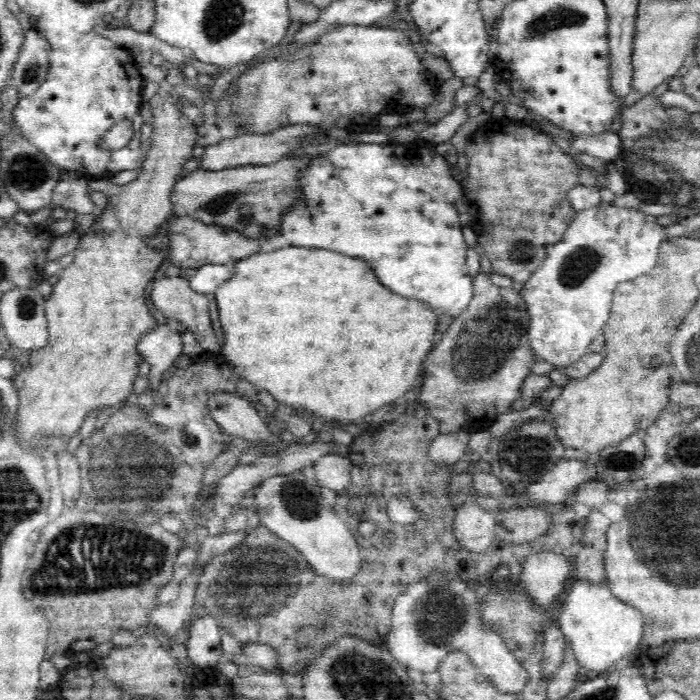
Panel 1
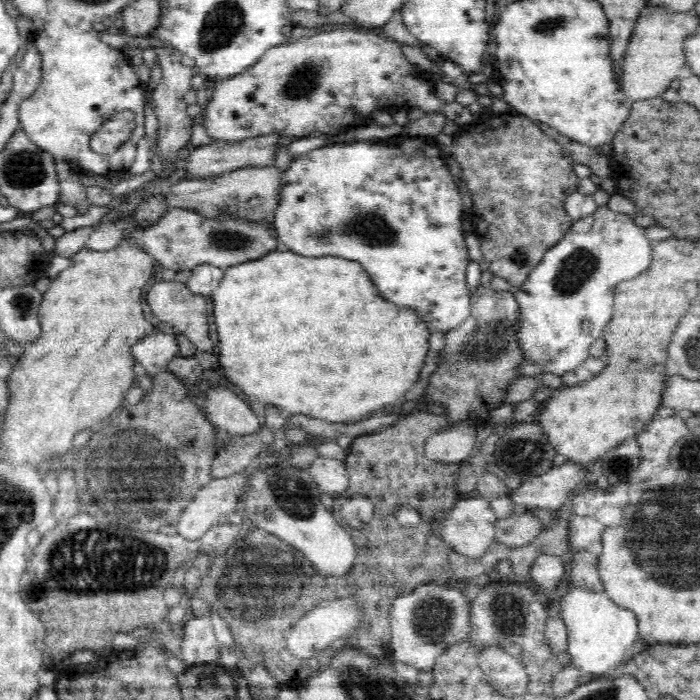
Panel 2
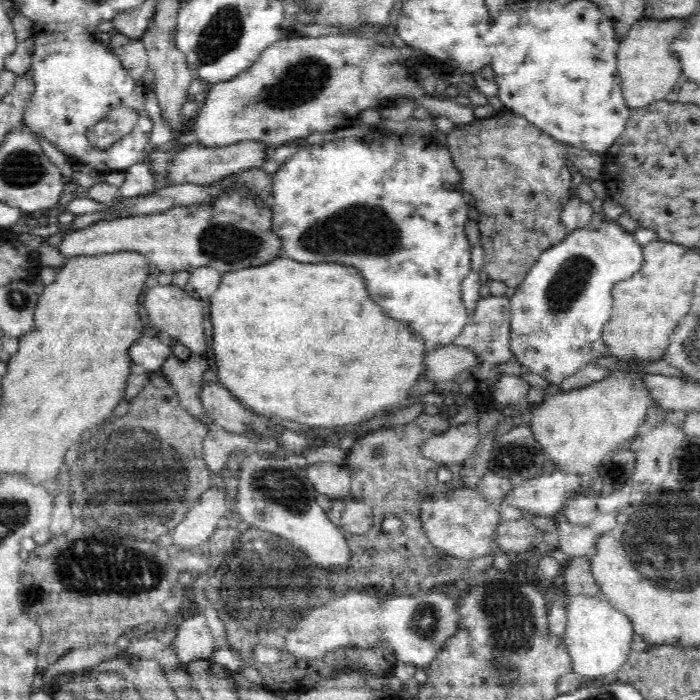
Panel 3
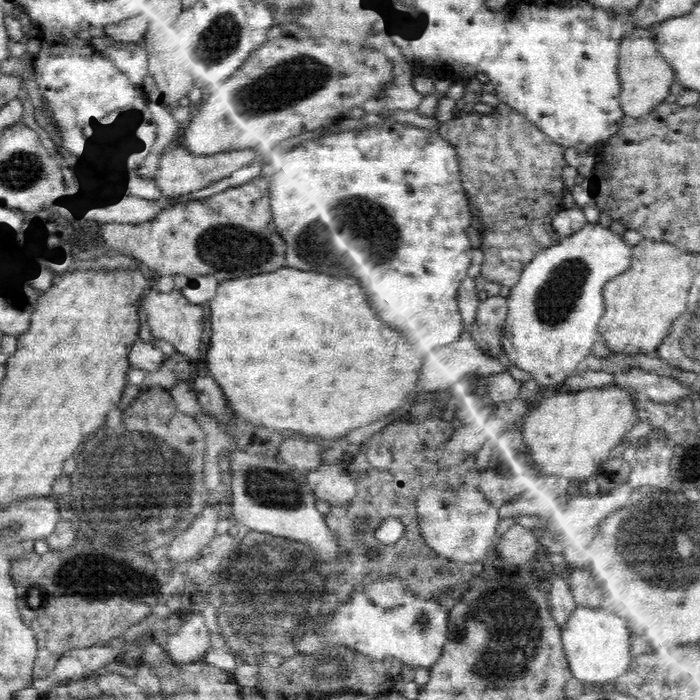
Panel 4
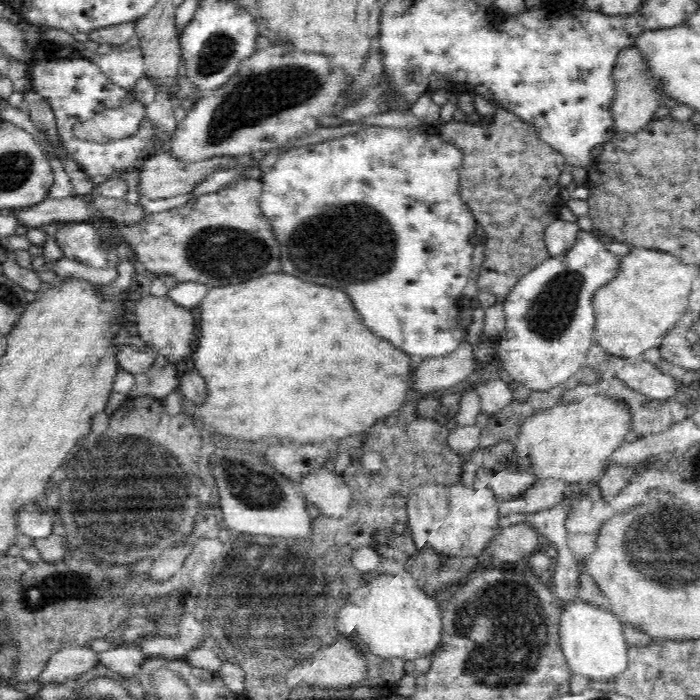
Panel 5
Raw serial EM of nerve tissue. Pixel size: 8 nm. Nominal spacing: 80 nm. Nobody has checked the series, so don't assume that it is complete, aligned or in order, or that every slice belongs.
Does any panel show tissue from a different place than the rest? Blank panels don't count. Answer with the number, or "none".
none

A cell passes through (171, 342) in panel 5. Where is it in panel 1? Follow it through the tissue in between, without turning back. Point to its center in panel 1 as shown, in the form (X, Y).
(172, 296)

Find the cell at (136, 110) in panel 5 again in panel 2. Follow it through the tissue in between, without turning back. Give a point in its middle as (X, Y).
(113, 136)

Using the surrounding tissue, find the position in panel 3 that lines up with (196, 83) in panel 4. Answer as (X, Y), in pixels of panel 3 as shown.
(192, 82)

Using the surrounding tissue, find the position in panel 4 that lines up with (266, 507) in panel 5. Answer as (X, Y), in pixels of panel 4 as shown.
(272, 506)

